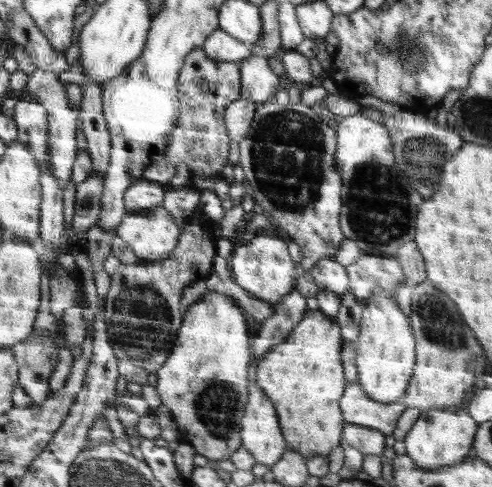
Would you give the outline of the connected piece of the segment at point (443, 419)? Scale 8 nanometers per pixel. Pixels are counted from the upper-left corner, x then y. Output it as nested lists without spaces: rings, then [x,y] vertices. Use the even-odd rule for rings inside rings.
[[[466,407],[432,409],[420,412],[420,416],[410,428],[408,435],[399,446],[405,455],[412,458],[420,469],[447,468],[464,461],[470,451],[472,439],[476,433],[476,420],[468,413]]]

